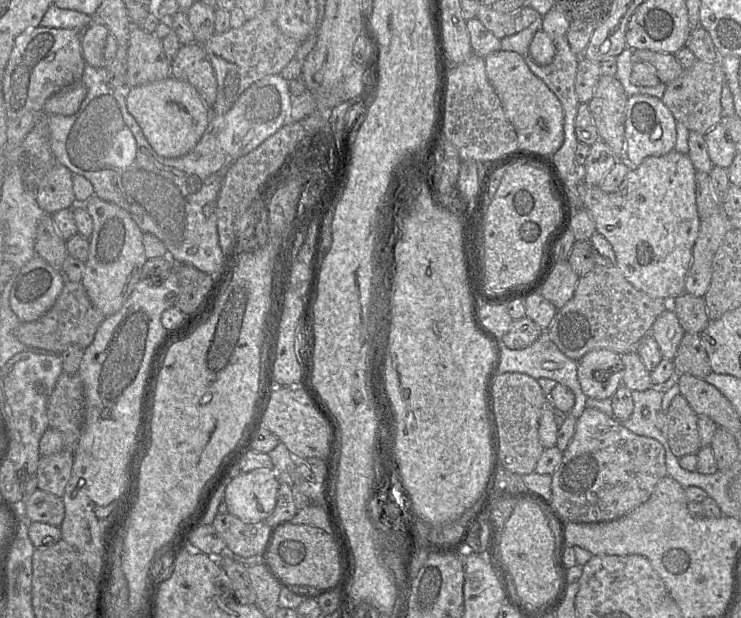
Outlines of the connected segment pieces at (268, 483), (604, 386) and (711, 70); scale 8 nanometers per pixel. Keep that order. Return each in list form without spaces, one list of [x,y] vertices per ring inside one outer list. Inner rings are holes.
[[[255,469],[239,475],[226,487],[228,513],[245,523],[264,522],[276,507],[279,485],[274,469]]]
[[[608,349],[591,350],[577,361],[577,375],[587,397],[611,399],[622,384],[622,354]]]
[[[697,59],[680,76],[666,84],[661,100],[677,122],[682,123],[689,131],[705,135],[722,121],[721,92],[724,84],[725,74],[719,61]]]

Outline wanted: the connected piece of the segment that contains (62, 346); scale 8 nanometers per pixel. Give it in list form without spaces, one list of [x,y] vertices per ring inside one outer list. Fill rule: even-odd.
[[[67,281],[53,307],[36,321],[20,322],[15,337],[26,347],[44,349],[58,355],[70,346],[79,346],[84,350],[92,343],[105,318],[93,306],[81,282]]]

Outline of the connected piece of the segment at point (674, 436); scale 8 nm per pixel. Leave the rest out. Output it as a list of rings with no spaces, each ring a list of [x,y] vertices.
[[[676,395],[666,411],[666,423],[661,431],[667,439],[672,453],[680,458],[696,454],[702,447],[699,437],[698,415],[683,395]]]

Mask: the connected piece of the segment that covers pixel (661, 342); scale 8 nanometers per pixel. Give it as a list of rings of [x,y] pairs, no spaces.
[[[668,307],[657,317],[649,334],[657,341],[662,358],[673,360],[685,333],[676,313]]]

